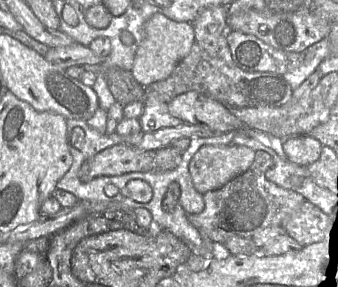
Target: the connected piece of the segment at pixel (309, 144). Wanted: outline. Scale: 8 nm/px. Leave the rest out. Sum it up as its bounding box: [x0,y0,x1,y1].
[272,135,321,165]

